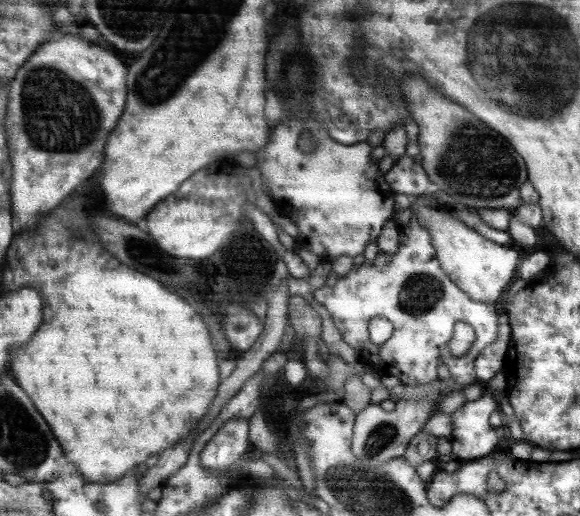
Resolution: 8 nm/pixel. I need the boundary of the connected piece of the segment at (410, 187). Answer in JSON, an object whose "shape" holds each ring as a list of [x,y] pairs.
{"shape":[[[407,155],[394,163],[394,166],[386,173],[386,178],[396,194],[401,193],[409,197],[428,195],[434,188],[427,173]]]}

